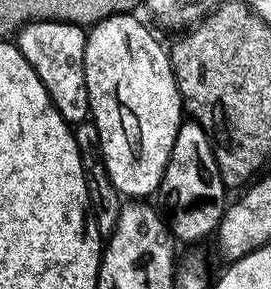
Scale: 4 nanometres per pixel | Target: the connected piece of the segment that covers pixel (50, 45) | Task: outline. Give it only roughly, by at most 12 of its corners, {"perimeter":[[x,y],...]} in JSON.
{"perimeter":[[32,22],[20,54],[77,126],[90,116],[84,78],[87,29]]}

